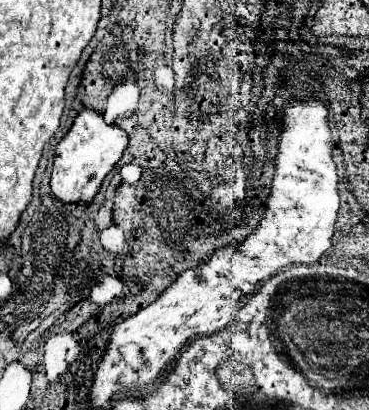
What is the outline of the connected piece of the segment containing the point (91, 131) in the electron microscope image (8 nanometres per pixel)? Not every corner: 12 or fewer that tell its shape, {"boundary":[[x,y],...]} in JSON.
{"boundary":[[81,111],[59,141],[51,191],[91,203],[127,133]]}

